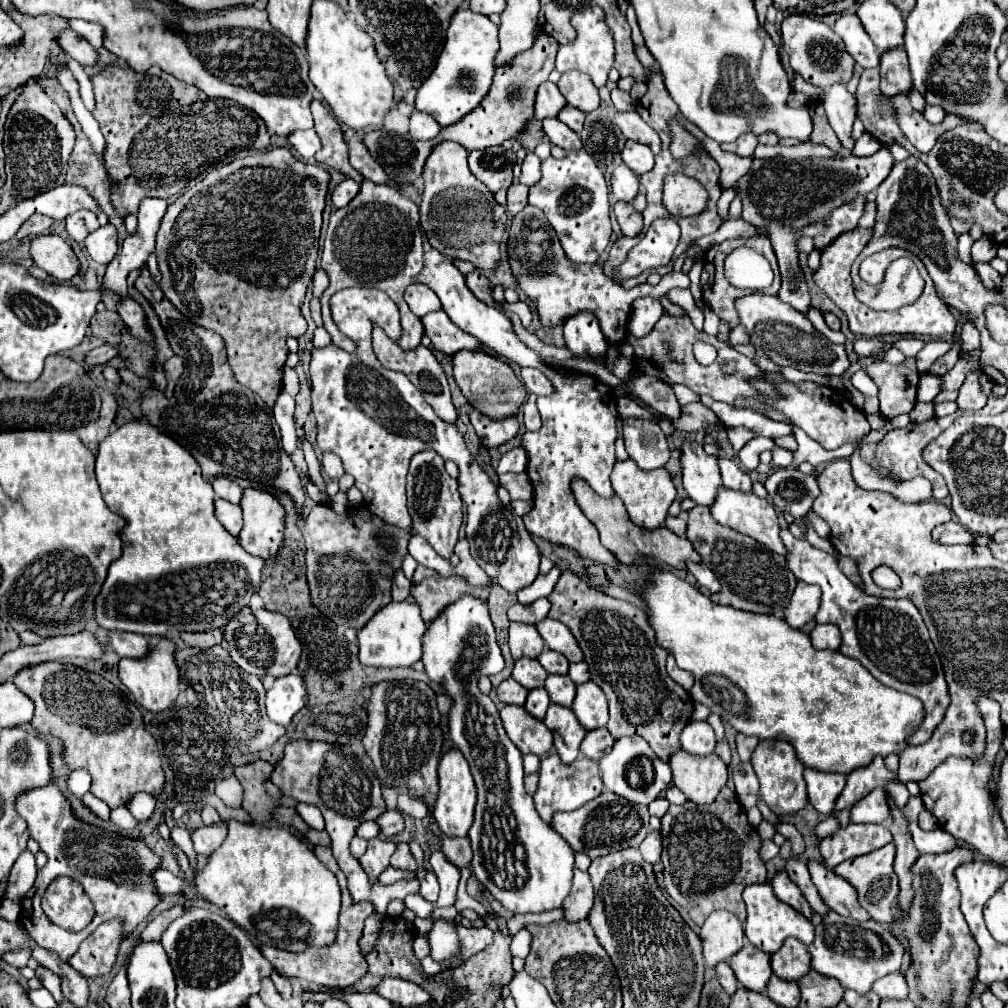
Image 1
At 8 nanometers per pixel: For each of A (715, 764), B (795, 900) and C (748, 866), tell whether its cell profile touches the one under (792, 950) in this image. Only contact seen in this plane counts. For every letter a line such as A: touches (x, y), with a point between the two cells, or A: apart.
A: apart
B: apart
C: apart

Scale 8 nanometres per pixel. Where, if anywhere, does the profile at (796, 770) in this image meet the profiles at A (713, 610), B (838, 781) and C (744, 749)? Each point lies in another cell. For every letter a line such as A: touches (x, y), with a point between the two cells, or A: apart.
A: touches (790, 745)
B: touches (806, 785)
C: touches (754, 750)

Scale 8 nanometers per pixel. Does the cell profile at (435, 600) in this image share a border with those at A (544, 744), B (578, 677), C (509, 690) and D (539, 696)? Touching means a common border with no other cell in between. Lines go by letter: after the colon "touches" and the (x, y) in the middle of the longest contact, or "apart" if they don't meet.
A: apart
B: apart
C: apart
D: apart

